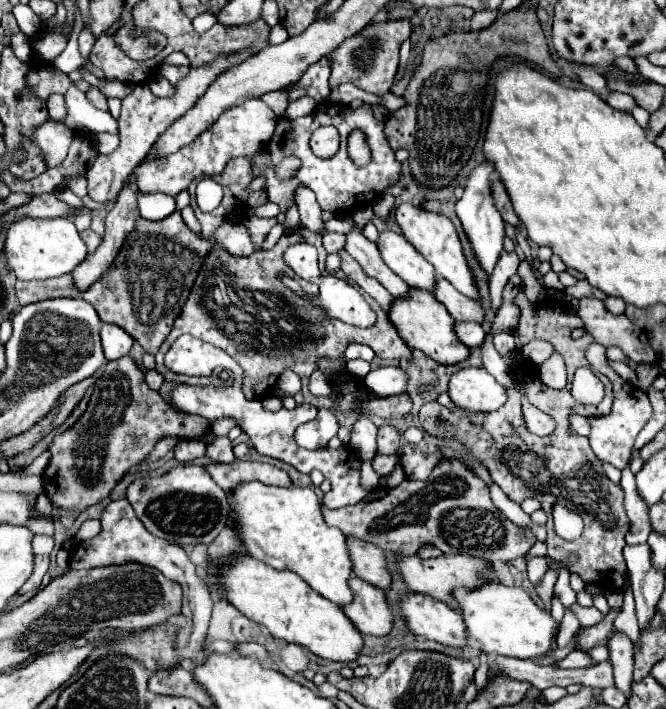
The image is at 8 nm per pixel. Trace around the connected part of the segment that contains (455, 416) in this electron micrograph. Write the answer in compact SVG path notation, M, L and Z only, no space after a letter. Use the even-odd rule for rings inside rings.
M532 366L526 370L516 370L518 388L508 390L508 402L506 408L500 408L496 412L488 414L468 414L464 410L450 412L448 408L440 406L438 402L424 404L420 408L420 424L422 428L438 438L444 440L456 440L464 444L468 452L478 456L480 462L486 464L486 468L492 474L492 480L504 490L504 494L520 504L526 498L536 498L542 504L542 510L548 514L548 558L558 562L568 562L568 558L574 554L578 556L578 562L570 564L570 572L578 574L584 582L598 584L606 590L626 590L630 586L628 582L628 568L622 556L622 548L626 546L626 534L628 534L628 516L624 510L624 490L620 484L610 482L600 468L600 460L592 452L588 438L580 438L570 432L568 428L568 416L578 412L582 416L600 416L608 414L612 406L612 384L608 378L602 378L604 384L604 400L596 406L584 406L578 404L570 388L564 390L552 390L544 388L540 384L536 372ZM526 396L532 404L536 404L540 410L548 412L556 420L556 430L552 436L540 438L536 434L530 434L524 428L522 422L522 406L520 398ZM538 474L546 474L546 480L538 480ZM562 504L570 508L572 512L580 514L584 518L584 534L576 542L566 542L560 536L552 534L552 506Z

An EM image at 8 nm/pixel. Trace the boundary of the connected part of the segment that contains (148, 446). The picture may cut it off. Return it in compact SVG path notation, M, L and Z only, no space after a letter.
M122 356L120 360L108 362L102 376L94 384L94 394L90 398L86 414L70 428L68 432L54 438L50 452L52 460L44 472L44 490L52 500L54 508L68 508L68 510L84 510L92 504L104 500L112 488L120 482L120 478L136 464L140 464L148 452L154 448L156 440L162 436L178 436L178 438L200 438L210 428L210 422L192 416L192 414L176 414L168 404L164 404L162 396L148 388L144 382L144 372L140 370L138 362L132 356Z

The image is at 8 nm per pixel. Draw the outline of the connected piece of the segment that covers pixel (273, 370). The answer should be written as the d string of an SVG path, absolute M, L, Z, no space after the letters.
M280 238L280 242L270 250L270 252L254 252L248 258L236 258L236 256L228 256L226 252L214 250L208 254L208 258L202 264L202 270L192 286L190 298L182 308L182 314L176 318L172 332L168 334L168 338L164 340L164 344L160 346L158 354L156 354L156 370L162 374L164 379L174 381L175 383L192 384L192 386L219 386L217 376L187 376L172 372L166 368L164 364L164 354L168 352L168 348L172 346L172 342L182 336L182 334L192 334L194 338L200 338L204 342L210 342L214 346L224 348L224 352L228 352L244 370L244 380L242 380L242 390L250 400L260 398L262 394L270 392L278 380L278 376L282 374L284 368L292 368L298 376L310 376L316 370L316 356L336 356L336 358L344 358L344 348L350 342L360 342L370 346L378 358L398 358L398 360L412 360L412 350L404 344L404 340L398 336L396 328L392 326L392 322L384 316L384 312L380 312L380 306L376 304L376 328L356 328L344 322L330 322L324 320L324 316L320 316L320 312L312 312L312 308L308 308L304 304L304 300L292 296L292 292L288 292L286 288L282 288L282 284L276 280L276 272L280 268L276 268L276 260L282 252L286 252L286 248L292 246L288 244L288 238Z

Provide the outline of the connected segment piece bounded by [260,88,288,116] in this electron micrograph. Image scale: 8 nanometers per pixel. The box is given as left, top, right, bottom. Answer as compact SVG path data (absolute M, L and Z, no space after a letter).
M282 88L282 90L278 90L278 92L270 92L270 94L262 94L260 98L270 106L270 110L272 112L276 112L278 116L282 116L284 114L284 110L286 110L286 106L288 106L288 96L286 96L286 88Z

